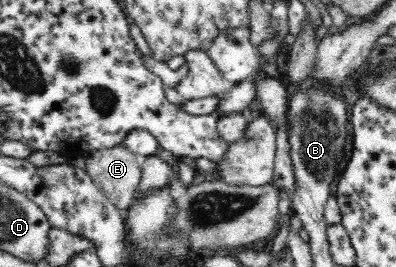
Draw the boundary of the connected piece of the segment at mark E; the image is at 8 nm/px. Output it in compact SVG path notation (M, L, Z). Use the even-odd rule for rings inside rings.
M117 145L111 149L103 149L89 153L84 158L86 172L95 185L108 197L108 200L121 211L134 204L136 191L142 177L142 157L133 153L125 145Z

